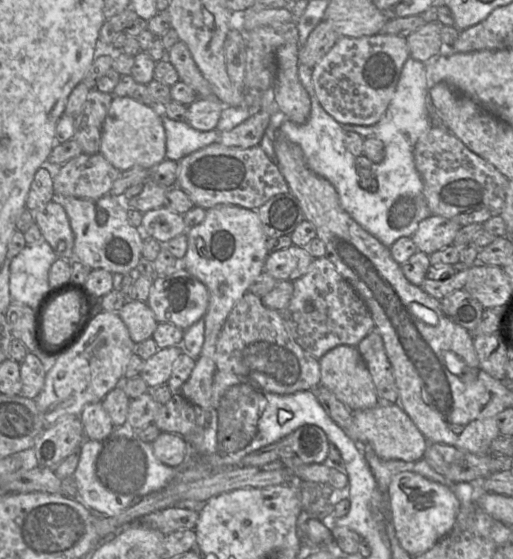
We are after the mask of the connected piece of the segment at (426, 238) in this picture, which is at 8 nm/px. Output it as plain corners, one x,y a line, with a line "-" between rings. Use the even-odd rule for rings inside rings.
430,215
423,219
411,236
418,251
430,255
453,244
459,231
458,223
438,215

